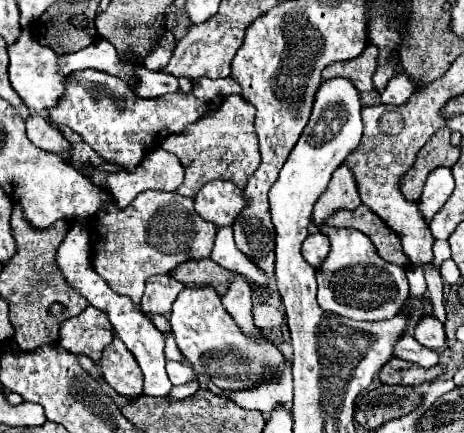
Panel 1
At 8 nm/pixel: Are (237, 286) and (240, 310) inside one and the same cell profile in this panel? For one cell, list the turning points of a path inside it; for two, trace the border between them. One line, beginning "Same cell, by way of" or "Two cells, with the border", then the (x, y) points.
Same cell, by way of (231, 298)

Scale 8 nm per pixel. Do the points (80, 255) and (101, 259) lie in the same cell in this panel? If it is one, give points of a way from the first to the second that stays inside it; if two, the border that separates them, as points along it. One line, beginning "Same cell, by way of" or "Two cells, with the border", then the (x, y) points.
Two cells, with the border (85, 225), (87, 232), (89, 232), (91, 266), (94, 268), (94, 271), (116, 293), (128, 296), (132, 303), (139, 307)

